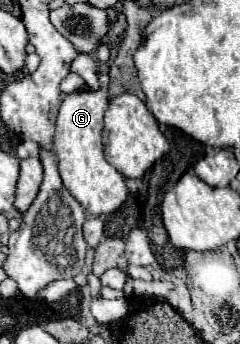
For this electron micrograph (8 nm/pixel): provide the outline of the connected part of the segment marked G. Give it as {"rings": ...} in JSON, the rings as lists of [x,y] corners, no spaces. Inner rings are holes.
{"rings":[[[102,88],[98,92],[72,92],[62,100],[56,120],[54,134],[54,150],[58,158],[60,178],[66,190],[82,204],[82,208],[90,216],[110,214],[128,198],[126,178],[106,162],[102,150],[102,126],[104,126],[104,110],[108,104],[108,90]]]}

